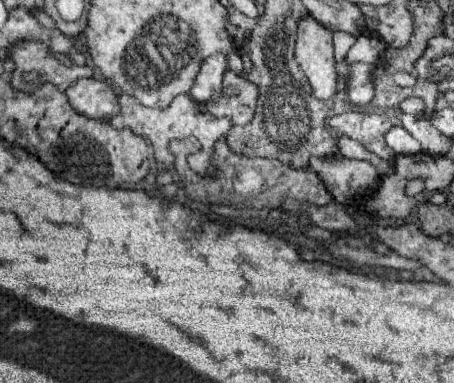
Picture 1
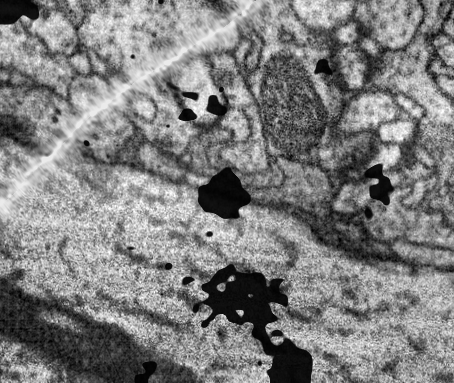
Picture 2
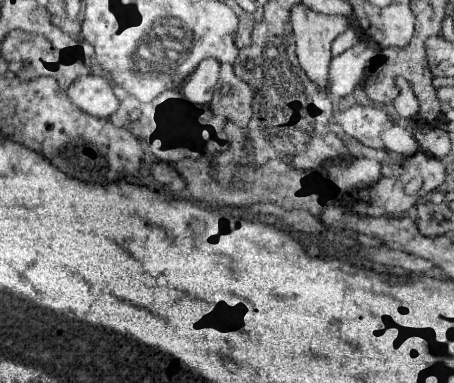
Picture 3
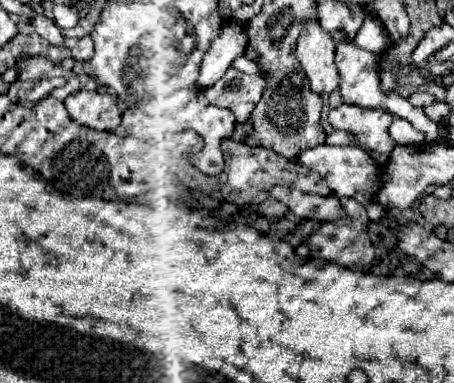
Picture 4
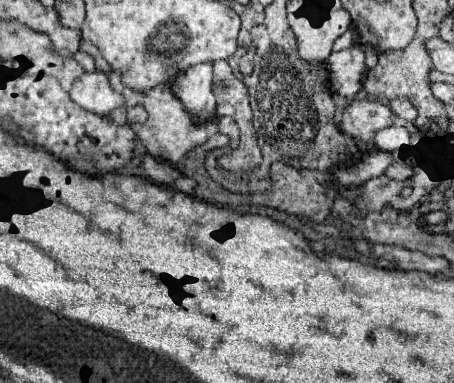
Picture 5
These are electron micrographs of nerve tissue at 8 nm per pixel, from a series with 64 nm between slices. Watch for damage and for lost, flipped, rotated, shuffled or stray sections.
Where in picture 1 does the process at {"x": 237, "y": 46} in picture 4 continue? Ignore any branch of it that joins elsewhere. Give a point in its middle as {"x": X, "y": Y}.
{"x": 212, "y": 72}

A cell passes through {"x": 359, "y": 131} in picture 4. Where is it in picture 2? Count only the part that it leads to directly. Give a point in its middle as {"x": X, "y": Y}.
{"x": 365, "y": 114}

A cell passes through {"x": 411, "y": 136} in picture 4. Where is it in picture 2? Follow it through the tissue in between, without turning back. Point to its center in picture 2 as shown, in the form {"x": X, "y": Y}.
{"x": 400, "y": 132}

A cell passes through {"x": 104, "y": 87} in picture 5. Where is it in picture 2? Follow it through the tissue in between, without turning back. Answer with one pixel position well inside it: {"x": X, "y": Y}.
{"x": 91, "y": 96}

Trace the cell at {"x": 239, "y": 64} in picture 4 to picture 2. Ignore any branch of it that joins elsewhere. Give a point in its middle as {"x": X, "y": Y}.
{"x": 165, "y": 27}

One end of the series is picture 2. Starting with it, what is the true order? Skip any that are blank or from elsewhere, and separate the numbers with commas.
2, 5, 3, 1, 4

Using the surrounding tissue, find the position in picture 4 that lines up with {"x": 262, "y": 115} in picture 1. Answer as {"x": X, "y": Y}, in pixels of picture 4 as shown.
{"x": 261, "y": 106}

